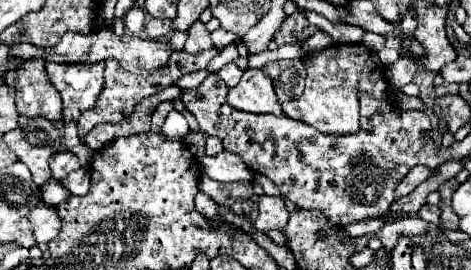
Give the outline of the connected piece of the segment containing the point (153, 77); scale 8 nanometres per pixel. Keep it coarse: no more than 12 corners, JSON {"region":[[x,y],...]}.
{"region":[[218,49],[172,53],[158,71],[128,73],[105,61],[96,107],[78,119],[84,139],[100,123],[120,123],[136,103],[206,69]]}

